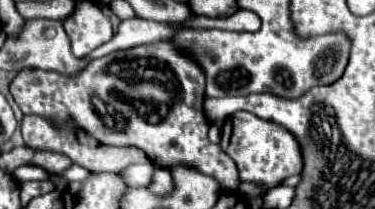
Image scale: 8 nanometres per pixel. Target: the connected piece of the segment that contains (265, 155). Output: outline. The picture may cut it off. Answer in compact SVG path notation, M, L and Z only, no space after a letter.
M235 112L225 122L227 124L221 128L221 146L235 160L241 182L253 182L263 186L263 190L271 190L289 176L303 172L301 146L283 126L261 120L251 112Z

